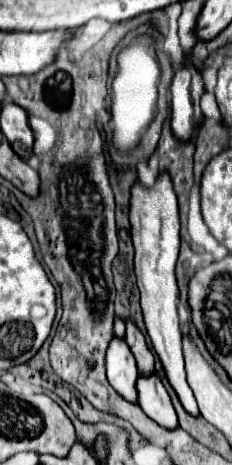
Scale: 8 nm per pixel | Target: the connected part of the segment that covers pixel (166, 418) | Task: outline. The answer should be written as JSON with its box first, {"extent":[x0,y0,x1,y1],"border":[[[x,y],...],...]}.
{"extent":[137,375,179,429],"border":[[[157,375],[139,377],[137,391],[139,391],[139,407],[143,409],[145,415],[149,415],[153,421],[157,421],[157,425],[165,429],[179,427],[171,397]]]}

